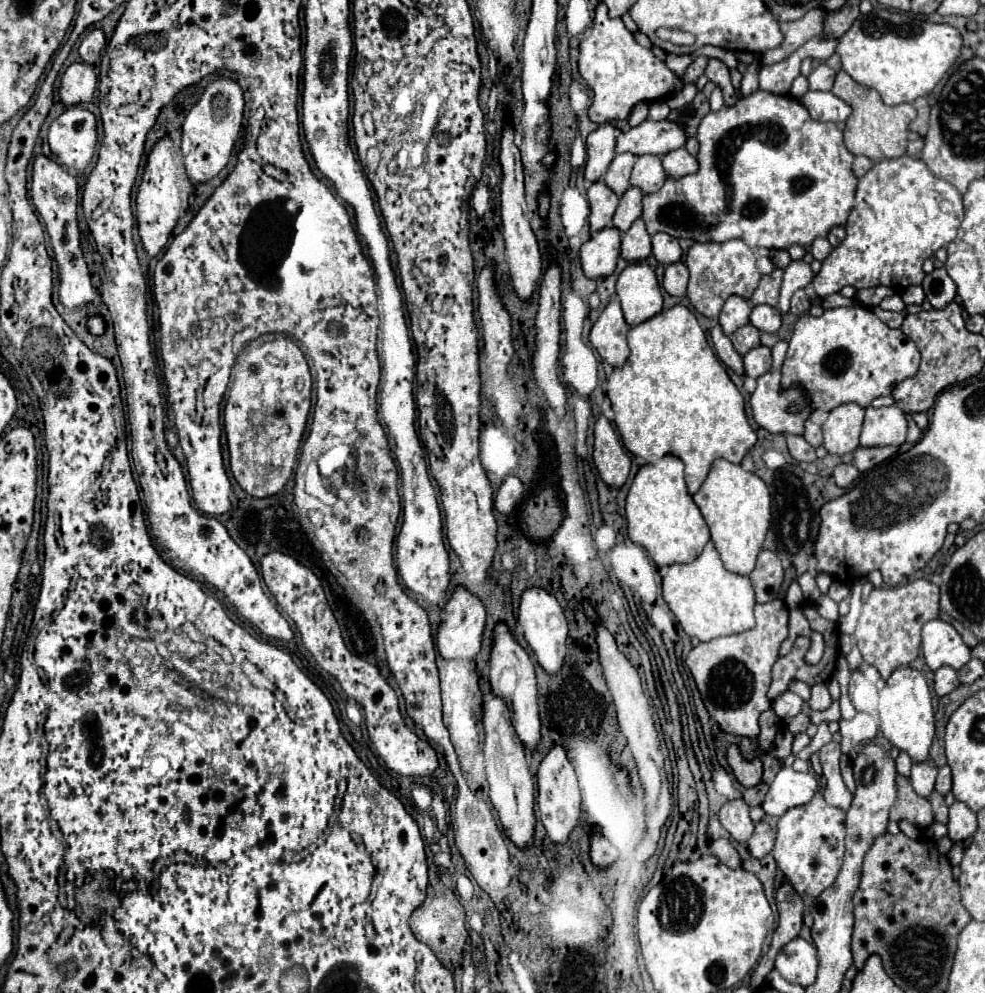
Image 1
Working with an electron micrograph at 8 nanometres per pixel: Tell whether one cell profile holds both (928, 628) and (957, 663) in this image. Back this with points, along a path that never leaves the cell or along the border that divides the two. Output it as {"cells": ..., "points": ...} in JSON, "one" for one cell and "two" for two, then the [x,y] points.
{"cells":"one","points":[[943,646]]}

